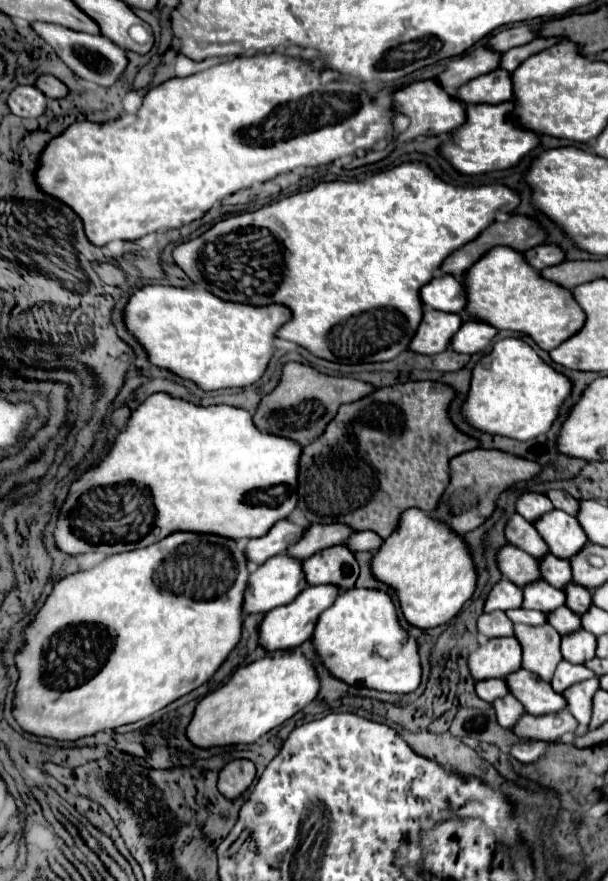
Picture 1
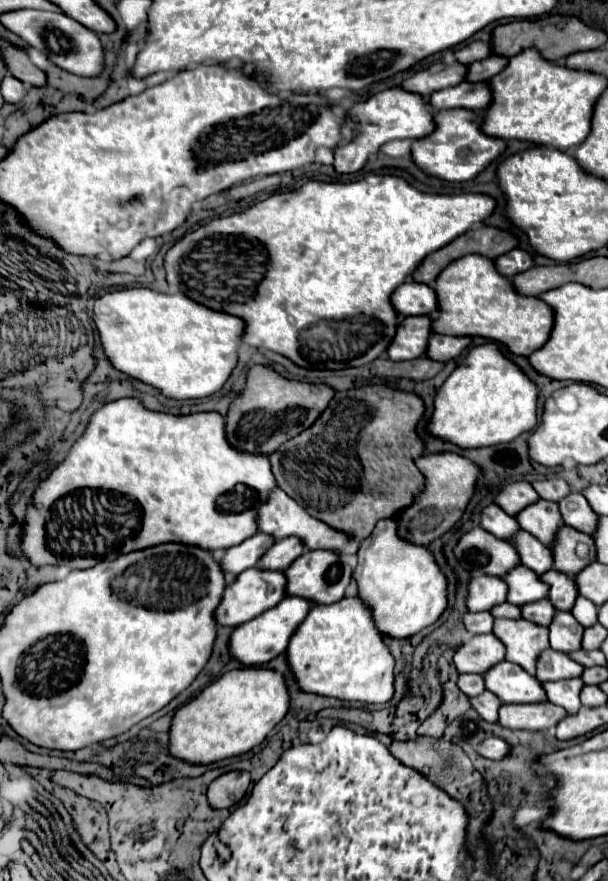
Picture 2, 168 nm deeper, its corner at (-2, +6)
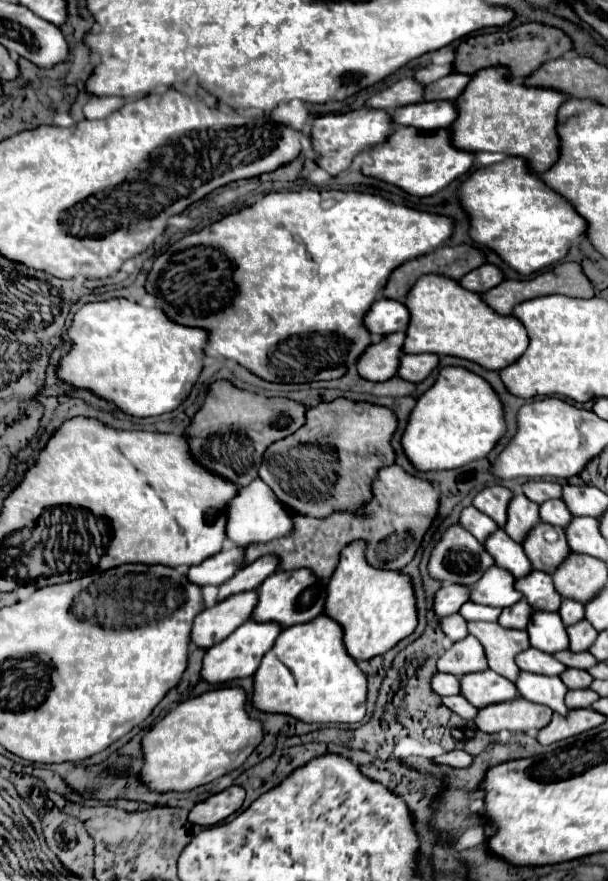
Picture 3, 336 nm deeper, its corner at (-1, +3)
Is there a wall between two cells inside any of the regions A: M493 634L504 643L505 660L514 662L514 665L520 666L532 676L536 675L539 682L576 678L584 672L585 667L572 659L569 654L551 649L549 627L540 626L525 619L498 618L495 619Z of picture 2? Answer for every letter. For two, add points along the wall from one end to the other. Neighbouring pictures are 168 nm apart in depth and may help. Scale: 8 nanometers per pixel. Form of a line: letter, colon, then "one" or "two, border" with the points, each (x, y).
A: two, border (550, 649), (546, 649), (536, 660), (536, 674)

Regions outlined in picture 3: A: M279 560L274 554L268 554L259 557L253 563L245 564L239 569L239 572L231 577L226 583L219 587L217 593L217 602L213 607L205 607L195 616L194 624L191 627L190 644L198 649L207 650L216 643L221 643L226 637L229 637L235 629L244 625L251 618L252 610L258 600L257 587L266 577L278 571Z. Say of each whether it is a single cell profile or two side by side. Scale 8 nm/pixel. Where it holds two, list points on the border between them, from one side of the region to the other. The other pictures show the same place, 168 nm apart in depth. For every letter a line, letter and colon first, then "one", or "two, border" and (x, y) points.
A: two, border (255, 590), (230, 594), (218, 602)

